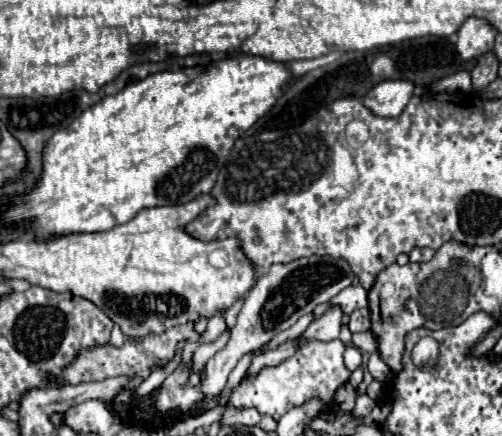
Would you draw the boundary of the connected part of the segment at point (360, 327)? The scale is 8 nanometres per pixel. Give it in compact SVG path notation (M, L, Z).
M361 308L361 310L355 310L353 314L351 314L351 322L348 324L349 330L352 333L355 332L365 332L365 330L369 330L369 310L367 308Z

